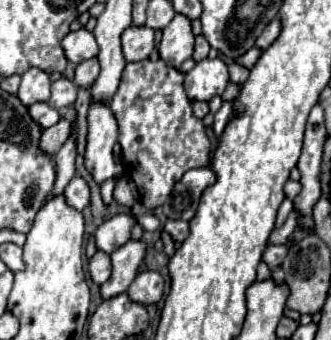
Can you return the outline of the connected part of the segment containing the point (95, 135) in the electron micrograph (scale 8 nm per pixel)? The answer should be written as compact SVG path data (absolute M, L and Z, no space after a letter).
M99 100L89 106L89 134L85 150L85 166L101 184L107 178L117 178L123 168L113 160L113 146L117 142L119 124L107 102Z

